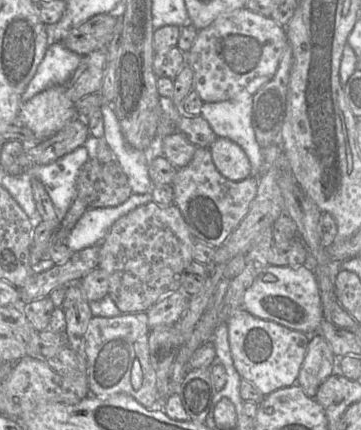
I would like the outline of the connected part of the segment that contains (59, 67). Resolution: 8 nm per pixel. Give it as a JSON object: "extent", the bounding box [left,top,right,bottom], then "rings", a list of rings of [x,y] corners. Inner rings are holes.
{"extent":[21,42,82,103],"rings":[[[62,42],[50,43],[35,75],[21,96],[22,103],[54,85],[66,85],[82,56],[67,49]]]}

